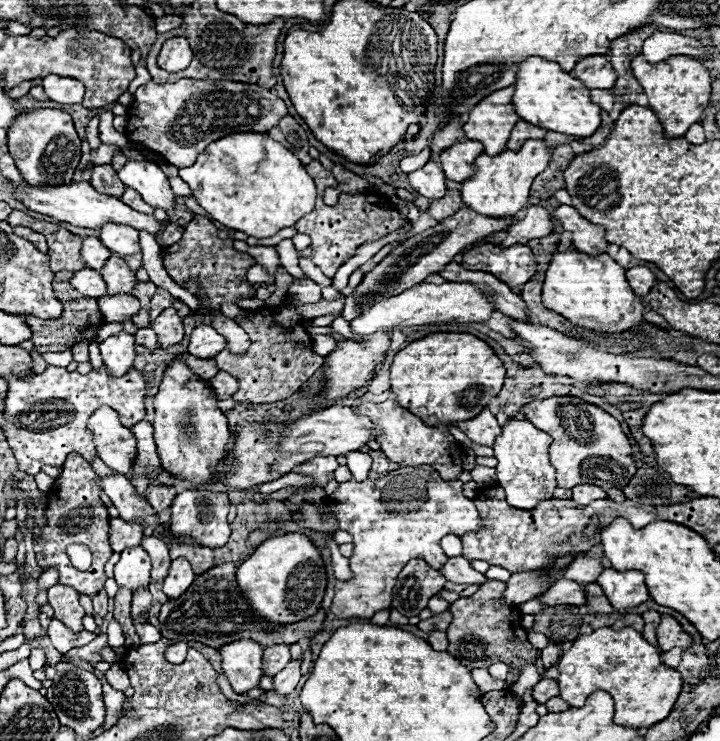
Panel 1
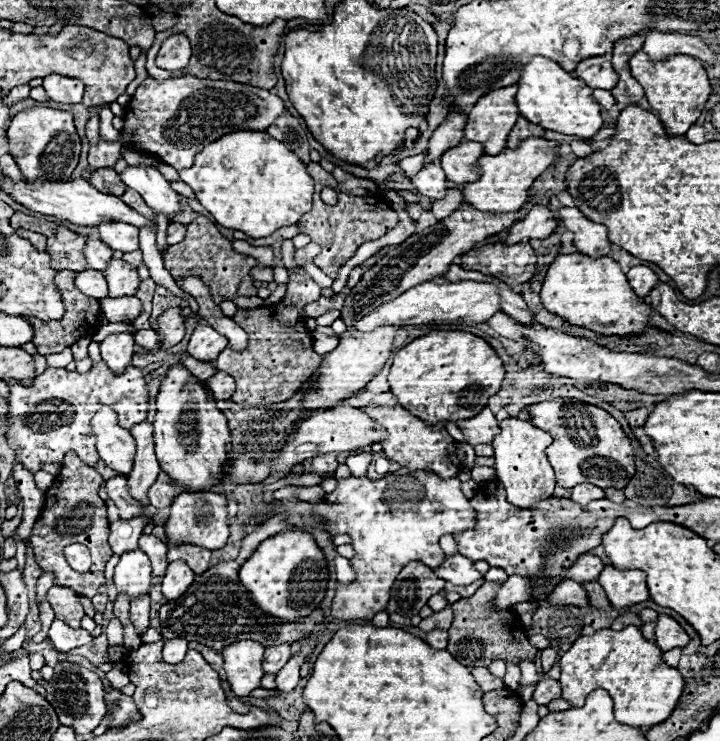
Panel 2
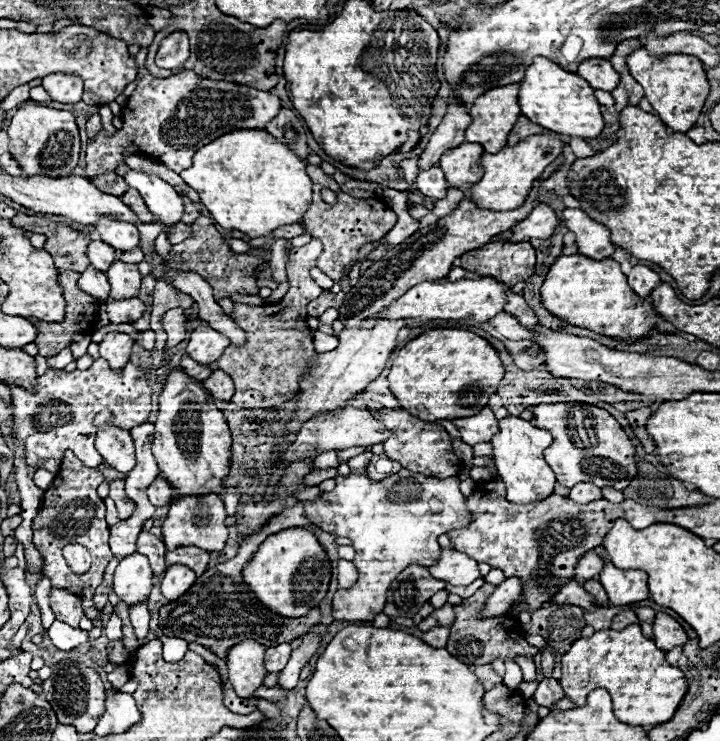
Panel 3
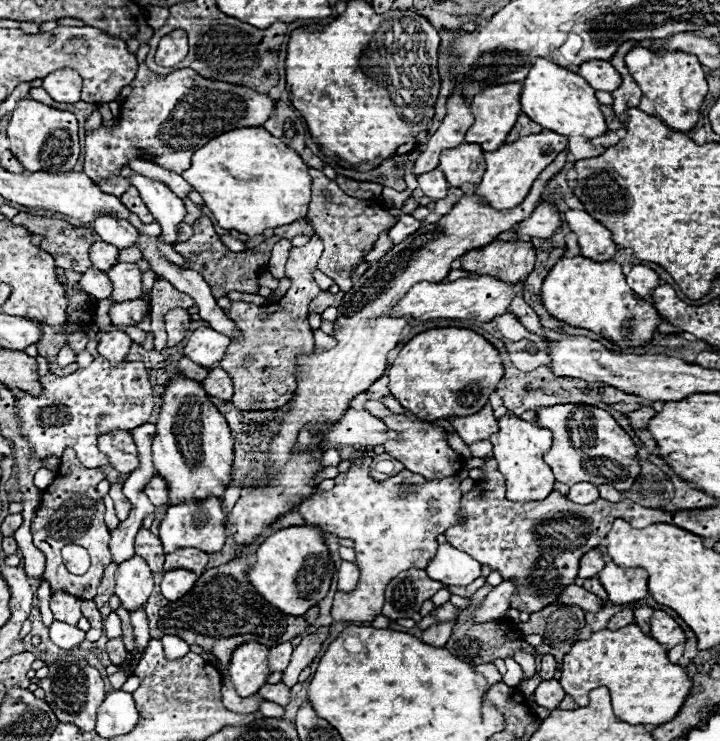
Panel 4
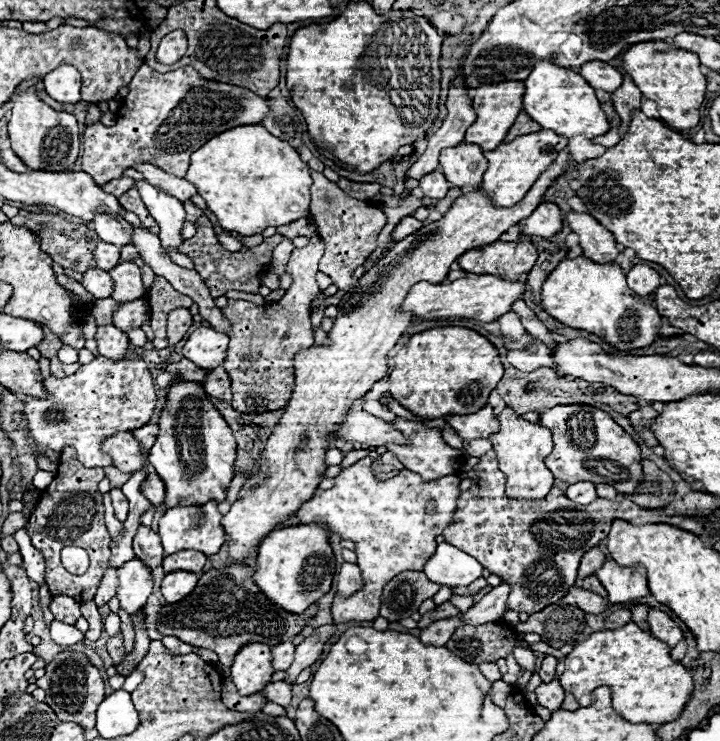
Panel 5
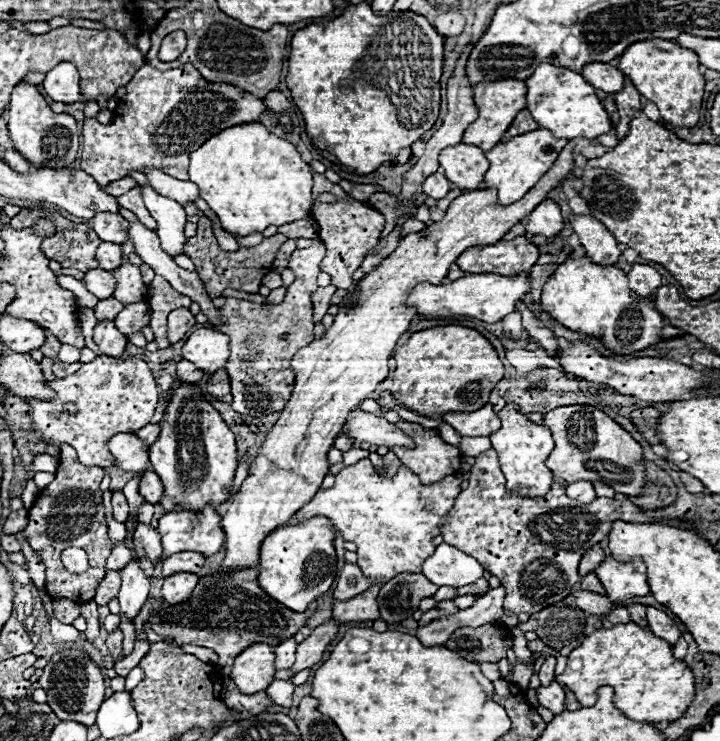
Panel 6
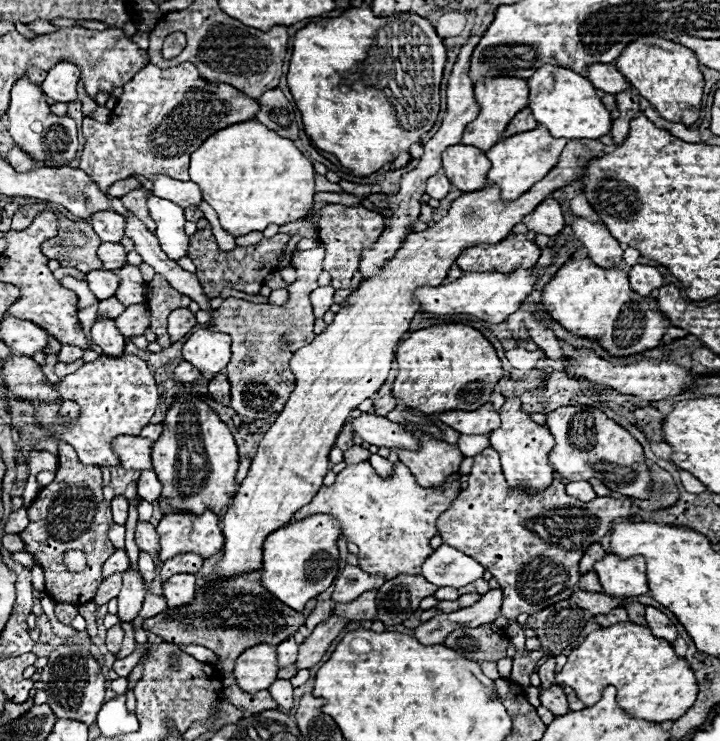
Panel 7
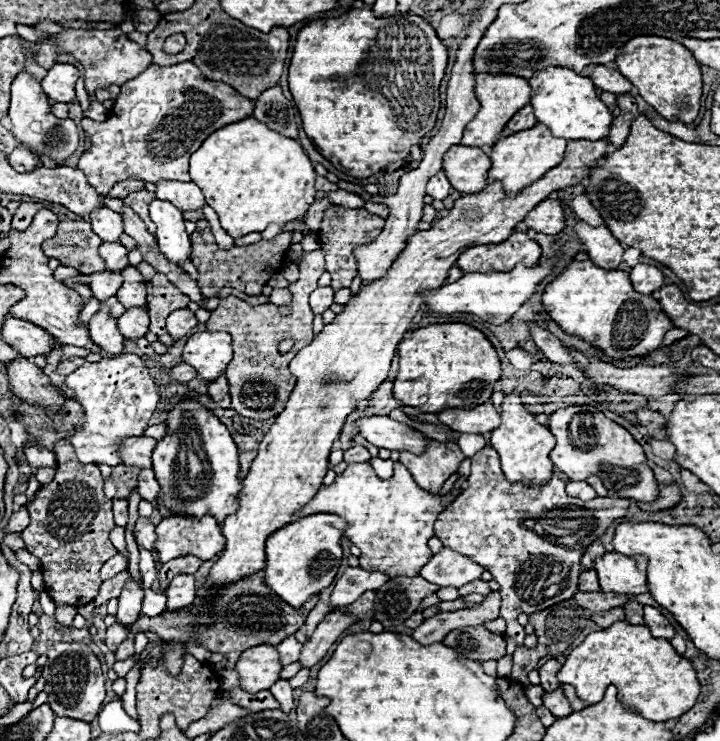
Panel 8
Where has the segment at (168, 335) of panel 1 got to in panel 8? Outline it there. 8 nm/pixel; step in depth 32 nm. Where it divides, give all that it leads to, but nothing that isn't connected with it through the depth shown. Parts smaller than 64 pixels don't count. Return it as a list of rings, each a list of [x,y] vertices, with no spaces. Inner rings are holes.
[[[182,308],[182,310],[174,310],[168,320],[166,320],[166,328],[168,328],[168,334],[178,340],[182,336],[186,336],[194,326],[198,324],[194,312],[190,312],[188,308]]]

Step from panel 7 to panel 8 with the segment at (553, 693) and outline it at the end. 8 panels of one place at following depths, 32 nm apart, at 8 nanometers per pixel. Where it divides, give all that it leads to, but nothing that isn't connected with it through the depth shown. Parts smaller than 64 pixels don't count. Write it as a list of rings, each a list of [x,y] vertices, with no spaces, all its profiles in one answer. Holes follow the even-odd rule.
[[[560,688],[554,690],[554,692],[546,692],[546,694],[542,696],[542,702],[544,702],[544,706],[546,706],[556,718],[562,718],[562,716],[566,716],[566,714],[572,712],[570,702],[566,700],[566,696],[562,694]]]

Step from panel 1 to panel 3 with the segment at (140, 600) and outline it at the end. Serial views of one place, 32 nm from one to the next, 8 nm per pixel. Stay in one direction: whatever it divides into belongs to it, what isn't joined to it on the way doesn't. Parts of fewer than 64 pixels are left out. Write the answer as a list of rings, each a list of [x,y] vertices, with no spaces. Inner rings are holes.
[[[140,602],[136,606],[130,606],[130,620],[136,630],[136,636],[140,638],[140,644],[146,644],[146,634],[148,634],[148,602]]]

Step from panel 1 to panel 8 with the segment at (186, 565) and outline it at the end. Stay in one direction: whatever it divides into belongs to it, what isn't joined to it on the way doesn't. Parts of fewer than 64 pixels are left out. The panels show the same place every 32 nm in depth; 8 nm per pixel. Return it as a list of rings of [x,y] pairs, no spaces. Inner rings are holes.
[[[180,574],[178,578],[172,578],[172,582],[166,586],[164,594],[168,598],[168,610],[178,610],[184,606],[190,606],[196,598],[196,578],[190,574]]]

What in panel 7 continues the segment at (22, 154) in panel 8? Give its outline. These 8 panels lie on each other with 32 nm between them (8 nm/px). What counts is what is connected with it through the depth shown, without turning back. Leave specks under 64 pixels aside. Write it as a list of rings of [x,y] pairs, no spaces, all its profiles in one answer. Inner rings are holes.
[[[12,148],[8,154],[6,154],[6,162],[18,170],[18,172],[26,172],[26,170],[32,170],[36,166],[36,162],[32,162],[30,156],[26,156],[26,152],[22,152],[20,148]]]

